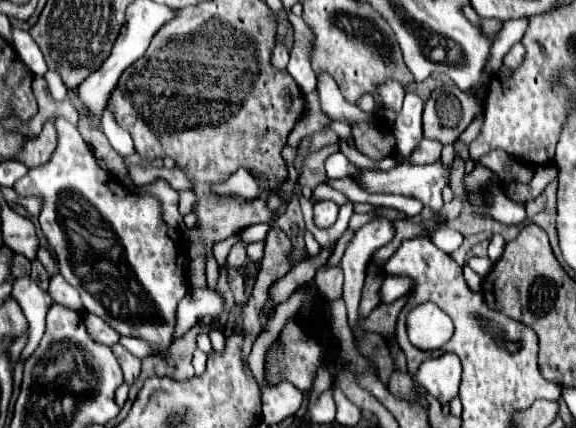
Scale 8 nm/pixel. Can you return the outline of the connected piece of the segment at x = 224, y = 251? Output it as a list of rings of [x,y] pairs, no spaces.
[[[239,230],[238,232],[227,238],[226,240],[214,244],[213,255],[217,261],[219,270],[225,267],[226,258],[232,246],[241,240],[241,232],[242,230]]]

